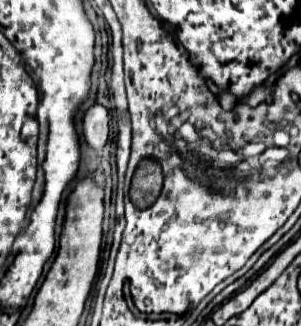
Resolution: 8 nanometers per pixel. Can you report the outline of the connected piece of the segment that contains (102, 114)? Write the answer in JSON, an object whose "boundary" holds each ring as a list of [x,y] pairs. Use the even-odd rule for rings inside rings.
{"boundary":[[[94,104],[84,114],[84,138],[88,144],[106,144],[108,142],[108,110],[100,104]]]}

